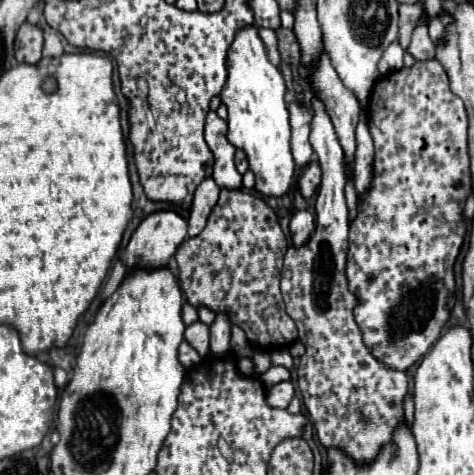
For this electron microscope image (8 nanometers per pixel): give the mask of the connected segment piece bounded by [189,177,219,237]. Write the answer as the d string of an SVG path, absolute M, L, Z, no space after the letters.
M207 177L199 183L195 197L193 197L193 205L191 205L191 215L189 215L189 237L195 237L197 233L201 233L201 229L205 227L207 215L213 209L213 205L217 203L219 197L219 185Z

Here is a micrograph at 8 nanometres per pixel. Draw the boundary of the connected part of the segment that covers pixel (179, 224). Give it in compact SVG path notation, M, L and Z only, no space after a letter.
M167 209L147 215L125 249L123 263L127 267L163 267L175 255L181 241L187 237L187 221Z

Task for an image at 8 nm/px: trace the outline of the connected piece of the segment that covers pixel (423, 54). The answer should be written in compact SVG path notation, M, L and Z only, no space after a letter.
M423 21L417 23L407 53L409 53L415 61L435 59L435 55L433 55L433 53L435 53L435 45L433 45L433 41L431 41L429 35L427 35L427 23L423 23Z

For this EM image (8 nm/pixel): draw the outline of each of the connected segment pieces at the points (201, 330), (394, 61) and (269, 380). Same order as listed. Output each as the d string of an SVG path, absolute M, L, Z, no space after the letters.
M197 321L197 323L193 323L193 325L189 325L185 329L185 341L193 349L197 349L197 353L201 357L207 357L209 355L209 327L203 325L201 321Z
M389 45L379 61L379 73L385 75L385 73L393 73L397 69L403 67L403 49L401 45Z
M269 367L263 375L261 375L261 381L263 381L263 385L265 387L271 387L271 385L275 385L275 383L281 383L281 381L285 381L285 379L289 379L289 371L285 369L285 367Z

